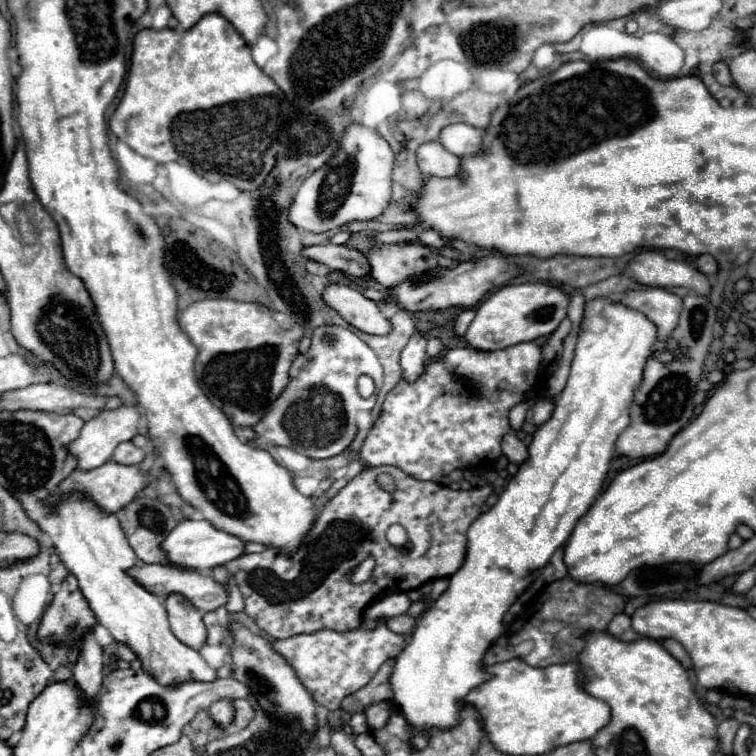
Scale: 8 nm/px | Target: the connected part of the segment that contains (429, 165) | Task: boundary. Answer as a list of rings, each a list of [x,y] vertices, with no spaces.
[[[439,141],[425,143],[417,149],[417,163],[425,177],[457,177],[461,173],[461,159],[449,153]]]

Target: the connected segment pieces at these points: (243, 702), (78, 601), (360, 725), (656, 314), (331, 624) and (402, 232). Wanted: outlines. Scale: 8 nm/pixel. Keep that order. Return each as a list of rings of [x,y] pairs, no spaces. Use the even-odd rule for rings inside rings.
[[[235,699],[233,701],[233,707],[235,707],[235,717],[233,717],[233,723],[243,729],[251,719],[253,719],[253,705],[249,699]]]
[[[69,573],[47,607],[37,637],[41,641],[51,637],[67,637],[69,641],[77,641],[95,623],[95,615],[79,589],[77,577]]]
[[[363,713],[353,715],[347,725],[353,729],[353,735],[361,735],[361,733],[367,731],[367,723],[365,723],[365,715],[363,715]]]
[[[647,287],[639,291],[627,291],[621,303],[645,313],[657,325],[659,339],[653,347],[653,355],[659,355],[661,361],[671,361],[671,353],[665,351],[665,341],[677,325],[681,313],[681,297],[659,287]]]
[[[383,465],[383,467],[369,467],[369,469],[365,469],[363,473],[359,473],[355,479],[351,479],[333,499],[329,499],[329,501],[325,503],[325,507],[323,507],[321,513],[317,515],[317,521],[315,521],[311,533],[307,535],[303,547],[301,547],[295,555],[285,555],[285,553],[281,553],[279,549],[271,549],[271,547],[269,547],[269,549],[265,549],[263,553],[241,555],[241,557],[229,561],[225,567],[227,567],[229,573],[235,573],[237,585],[239,585],[241,593],[243,593],[243,599],[245,599],[245,613],[259,625],[261,631],[265,631],[265,633],[271,635],[273,639],[287,639],[287,637],[293,637],[293,635],[299,635],[299,633],[313,633],[313,631],[319,631],[319,629],[335,629],[335,631],[357,629],[359,623],[363,621],[363,609],[365,609],[381,591],[385,591],[385,589],[393,589],[393,591],[411,591],[411,589],[421,587],[421,585],[427,583],[427,581],[437,579],[437,577],[451,577],[451,575],[463,565],[463,561],[465,561],[465,545],[467,545],[467,529],[469,529],[469,525],[481,515],[481,505],[483,505],[485,499],[491,495],[491,491],[493,491],[491,485],[475,487],[475,489],[471,489],[471,491],[461,491],[461,489],[459,489],[459,491],[453,491],[453,489],[443,487],[443,485],[433,483],[433,481],[417,481],[417,479],[409,477],[407,473],[403,473],[403,471],[397,469],[397,467],[389,467],[389,465]],[[379,473],[389,473],[389,475],[393,475],[395,485],[397,485],[397,491],[395,491],[395,493],[387,493],[387,491],[379,489],[379,485],[377,485],[377,481],[375,481],[375,477],[377,477]],[[393,523],[399,523],[399,525],[405,527],[407,539],[409,539],[407,547],[393,547],[393,545],[385,539],[385,533],[387,533],[387,529],[389,529]],[[367,555],[373,555],[375,561],[377,561],[375,571],[373,571],[373,577],[371,577],[369,581],[361,583],[361,585],[349,583],[349,581],[347,581],[347,573],[349,573],[355,565],[359,565],[361,559],[365,559]]]
[[[393,229],[375,235],[375,239],[381,243],[401,243],[401,241],[417,241],[417,235],[419,235],[417,229]]]

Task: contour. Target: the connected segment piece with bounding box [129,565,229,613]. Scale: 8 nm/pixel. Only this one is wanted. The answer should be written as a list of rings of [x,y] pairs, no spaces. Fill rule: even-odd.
[[[143,565],[143,567],[133,567],[129,571],[129,575],[135,577],[143,587],[147,587],[155,595],[161,595],[161,597],[167,597],[169,593],[181,593],[181,595],[185,595],[203,613],[219,609],[229,599],[227,585],[215,581],[209,573],[201,573],[201,571],[185,571],[185,569],[167,567],[167,565]]]

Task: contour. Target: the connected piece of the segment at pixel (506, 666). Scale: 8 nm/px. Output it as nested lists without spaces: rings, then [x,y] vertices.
[[[511,659],[489,665],[487,671],[493,679],[473,689],[465,701],[481,711],[485,731],[501,753],[541,755],[573,741],[591,739],[609,723],[609,705],[585,693],[583,673],[577,661],[531,667],[523,659]]]

